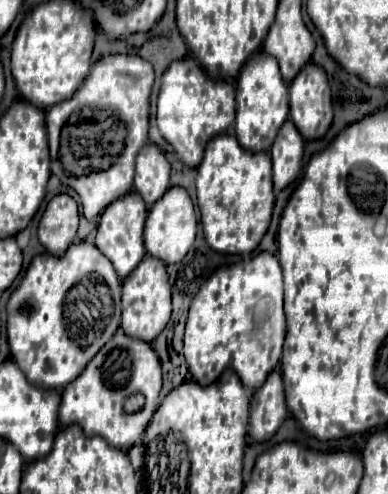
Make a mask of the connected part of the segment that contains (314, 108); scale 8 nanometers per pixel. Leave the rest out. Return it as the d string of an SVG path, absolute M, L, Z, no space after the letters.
M306 64L300 74L290 82L290 120L304 140L320 140L332 124L332 98L326 74L316 64Z

